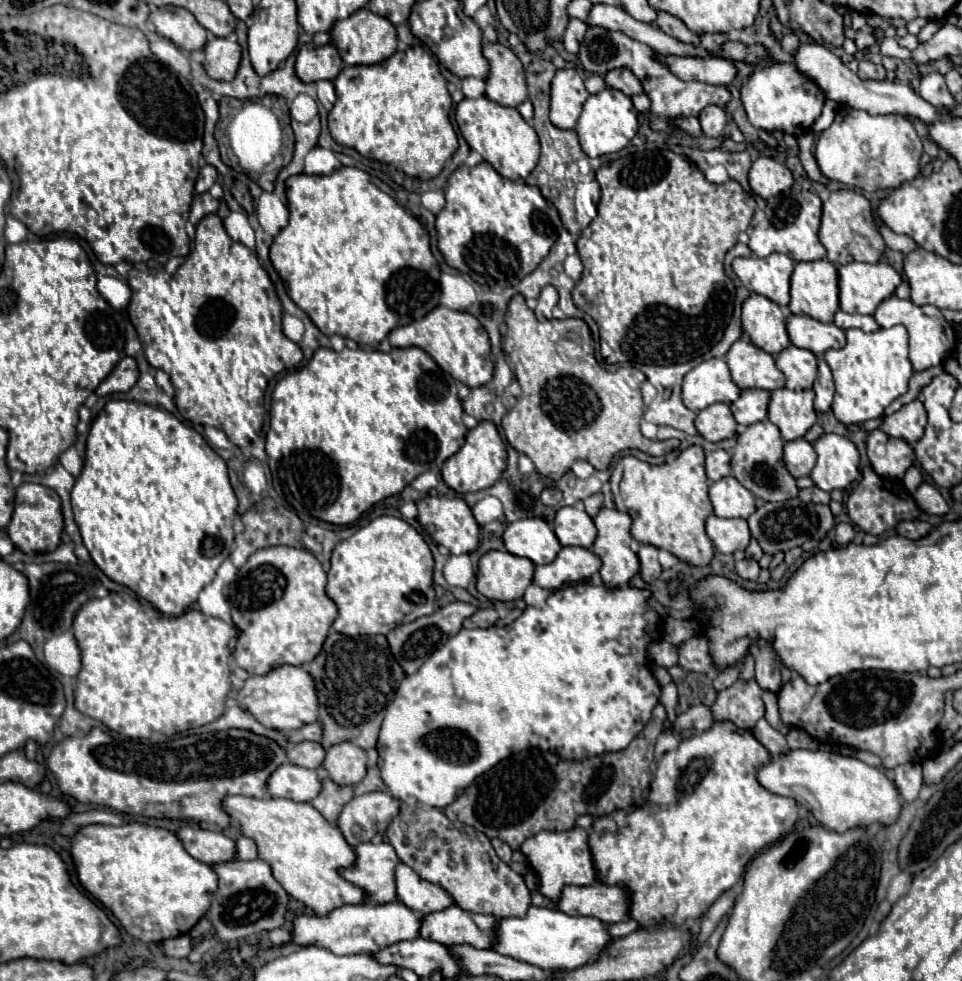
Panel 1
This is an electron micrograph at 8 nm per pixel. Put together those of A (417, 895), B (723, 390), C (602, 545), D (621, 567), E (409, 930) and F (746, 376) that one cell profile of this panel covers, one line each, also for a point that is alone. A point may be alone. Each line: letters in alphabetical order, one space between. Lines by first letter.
A
B
C D
E
F

